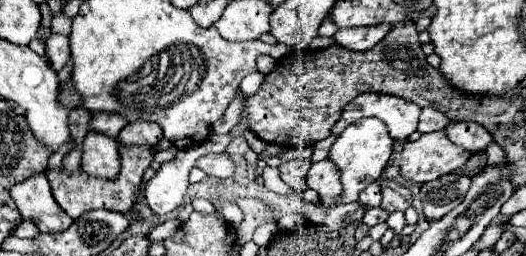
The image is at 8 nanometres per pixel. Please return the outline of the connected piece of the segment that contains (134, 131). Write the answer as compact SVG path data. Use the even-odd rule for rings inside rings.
M129 123L117 137L117 147L155 147L161 139L161 129L155 123Z

